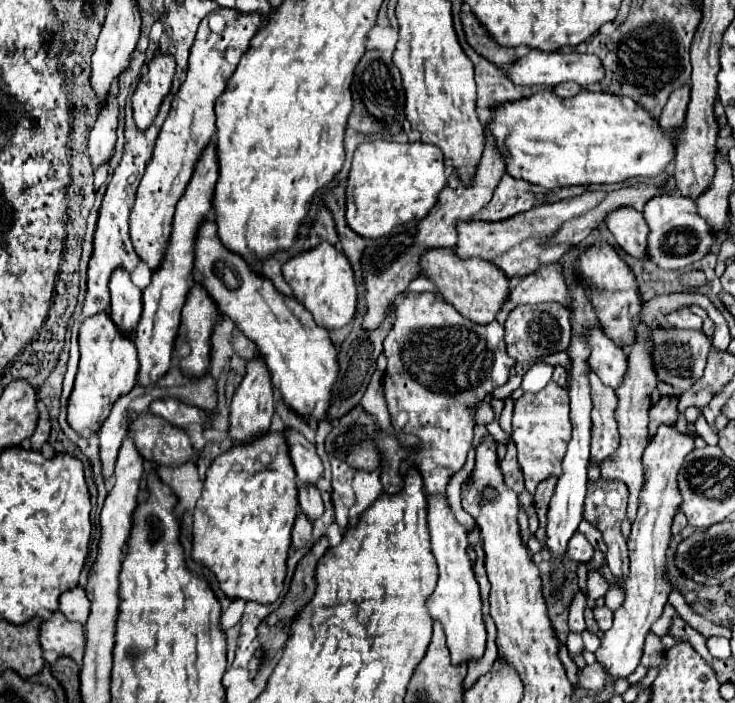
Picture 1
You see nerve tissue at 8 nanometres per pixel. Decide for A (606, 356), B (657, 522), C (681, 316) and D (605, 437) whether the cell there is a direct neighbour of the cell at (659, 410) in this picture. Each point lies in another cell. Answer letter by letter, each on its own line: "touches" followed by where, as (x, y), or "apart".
A: apart
B: touches (662, 424)
C: apart
D: apart

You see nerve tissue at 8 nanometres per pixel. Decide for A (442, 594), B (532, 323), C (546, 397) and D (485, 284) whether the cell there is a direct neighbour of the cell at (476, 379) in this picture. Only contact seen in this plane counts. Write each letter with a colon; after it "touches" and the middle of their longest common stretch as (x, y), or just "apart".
A: touches (436, 495)
B: touches (505, 347)
C: apart
D: touches (460, 313)

